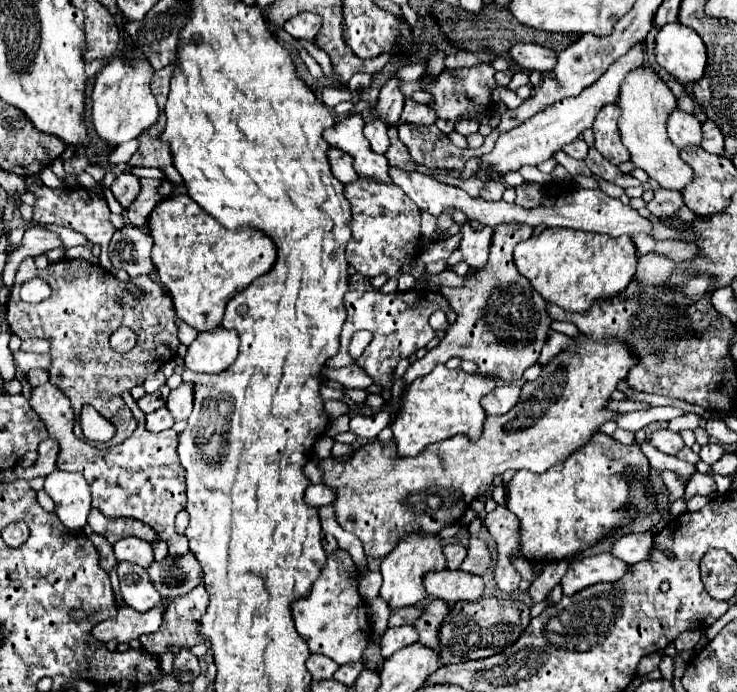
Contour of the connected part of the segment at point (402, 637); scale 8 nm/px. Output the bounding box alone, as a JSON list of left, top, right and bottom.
[381,626,419,658]

